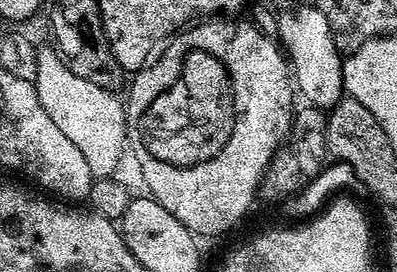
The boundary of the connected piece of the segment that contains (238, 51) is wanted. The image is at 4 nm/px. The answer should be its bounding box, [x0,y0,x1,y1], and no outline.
[133,18,296,237]

